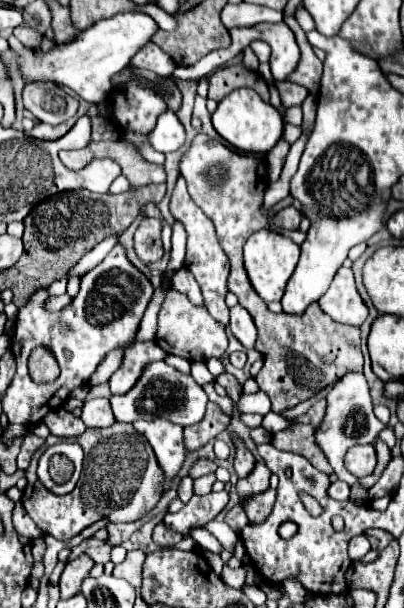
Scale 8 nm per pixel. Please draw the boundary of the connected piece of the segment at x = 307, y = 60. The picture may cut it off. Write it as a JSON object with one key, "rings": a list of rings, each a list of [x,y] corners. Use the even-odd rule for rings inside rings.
{"rings":[[[284,18],[284,20],[290,26],[290,30],[296,34],[298,46],[302,50],[302,60],[298,64],[298,70],[288,80],[302,84],[302,86],[306,86],[310,90],[310,94],[316,94],[318,88],[320,88],[320,78],[322,78],[322,62],[316,58],[314,50],[308,46],[306,36],[304,36],[302,28],[298,26],[296,18]]]}

